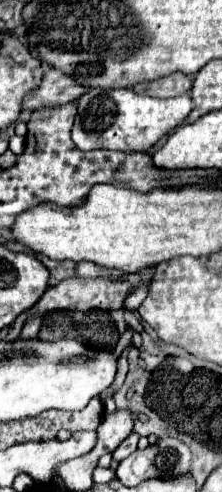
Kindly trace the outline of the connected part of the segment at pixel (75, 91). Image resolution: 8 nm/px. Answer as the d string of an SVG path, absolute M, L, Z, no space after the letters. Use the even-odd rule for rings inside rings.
M50 69L48 73L44 73L40 85L22 99L22 111L38 111L44 107L66 105L78 99L82 93L86 93L84 87L74 83L68 75Z

